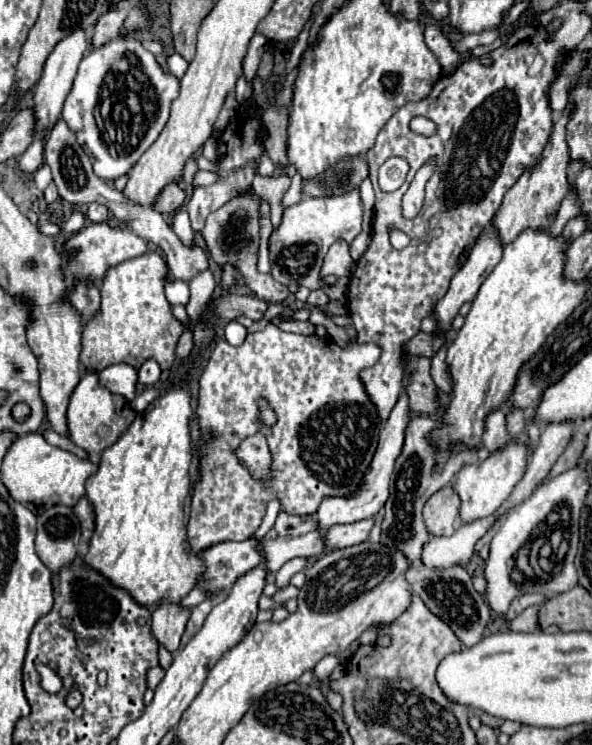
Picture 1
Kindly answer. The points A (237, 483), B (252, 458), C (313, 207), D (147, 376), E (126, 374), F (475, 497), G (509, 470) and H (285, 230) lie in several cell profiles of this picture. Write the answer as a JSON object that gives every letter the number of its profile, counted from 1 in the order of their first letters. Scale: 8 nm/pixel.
{"A":1,"B":2,"C":3,"D":4,"E":5,"F":6,"G":6,"H":3}

